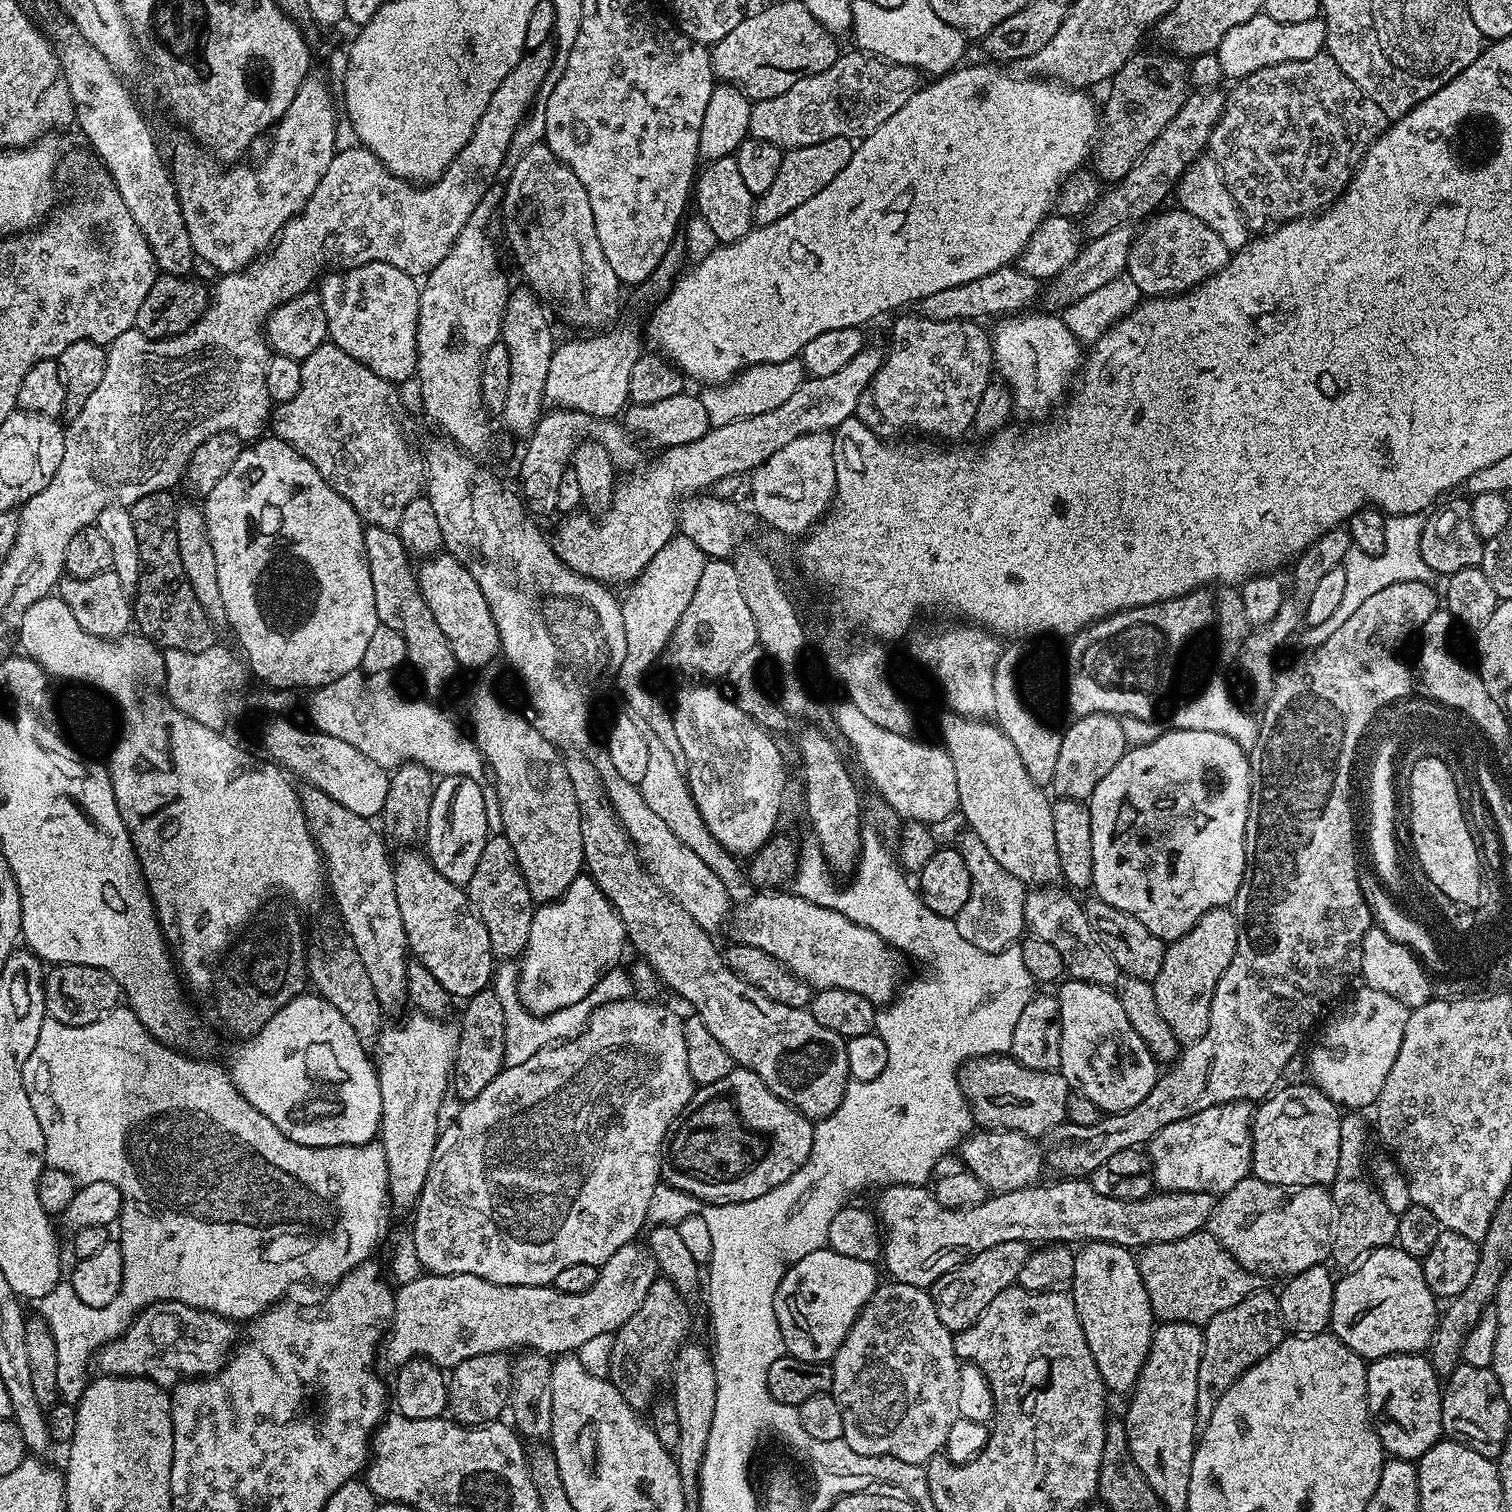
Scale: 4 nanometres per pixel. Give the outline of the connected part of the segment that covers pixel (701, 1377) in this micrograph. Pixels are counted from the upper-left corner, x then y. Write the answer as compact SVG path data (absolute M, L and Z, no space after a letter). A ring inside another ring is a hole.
M685 1342L680 1345L676 1355L676 1366L674 1375L670 1380L670 1399L676 1404L678 1410L678 1427L682 1429L682 1434L678 1438L678 1446L674 1449L676 1464L680 1467L680 1477L684 1483L685 1493L692 1494L697 1491L700 1478L700 1467L702 1458L706 1450L706 1442L710 1438L710 1426L714 1422L714 1406L716 1405L716 1371L712 1365L711 1351L700 1344Z

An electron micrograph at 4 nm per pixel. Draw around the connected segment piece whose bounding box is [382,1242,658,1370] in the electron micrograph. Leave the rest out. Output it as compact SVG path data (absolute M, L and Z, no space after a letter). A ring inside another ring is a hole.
M633 1242L622 1246L616 1251L612 1257L599 1265L600 1273L598 1274L598 1282L594 1282L594 1286L590 1286L590 1290L585 1292L563 1292L555 1286L502 1286L494 1282L486 1282L486 1278L478 1278L474 1274L446 1274L445 1276L433 1276L431 1274L421 1274L417 1280L411 1280L405 1284L400 1284L395 1289L396 1310L394 1313L394 1323L391 1325L390 1331L382 1340L382 1360L388 1364L393 1364L393 1369L403 1367L406 1362L417 1358L427 1358L431 1364L437 1364L441 1370L451 1370L458 1367L462 1362L466 1362L466 1358L474 1358L478 1354L490 1354L491 1352L503 1352L505 1350L513 1350L519 1344L524 1345L527 1349L535 1352L542 1352L549 1358L559 1358L565 1354L575 1353L576 1348L591 1345L594 1338L599 1336L612 1336L619 1328L628 1321L634 1314L634 1310L638 1310L638 1306L642 1306L642 1302L646 1298L646 1294L650 1290L650 1286L658 1279L658 1269L656 1260L652 1257L651 1252L643 1243Z

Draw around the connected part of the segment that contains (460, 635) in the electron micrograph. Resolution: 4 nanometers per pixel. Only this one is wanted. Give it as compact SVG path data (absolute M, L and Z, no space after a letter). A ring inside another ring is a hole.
M447 554L429 555L421 564L424 565L419 565L418 579L422 598L426 598L426 606L430 606L430 614L434 614L434 622L438 622L438 630L446 634L448 643L468 644L468 660L472 664L484 664L498 656L501 651L498 626L478 582L474 582L474 574Z

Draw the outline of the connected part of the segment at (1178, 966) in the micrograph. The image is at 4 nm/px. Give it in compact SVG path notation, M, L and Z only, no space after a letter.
M1231 907L1215 908L1202 914L1189 932L1175 937L1165 947L1162 970L1151 983L1158 1011L1180 1042L1200 1040L1206 1034L1214 986L1218 986L1218 978L1234 958L1239 929Z

